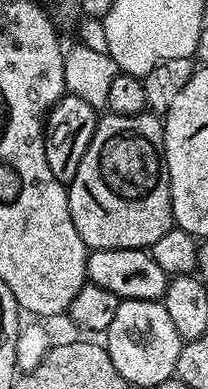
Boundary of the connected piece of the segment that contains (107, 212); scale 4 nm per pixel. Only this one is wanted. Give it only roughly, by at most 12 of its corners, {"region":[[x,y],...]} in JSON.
{"region":[[103,115],[68,186],[87,249],[175,227],[163,117]]}

